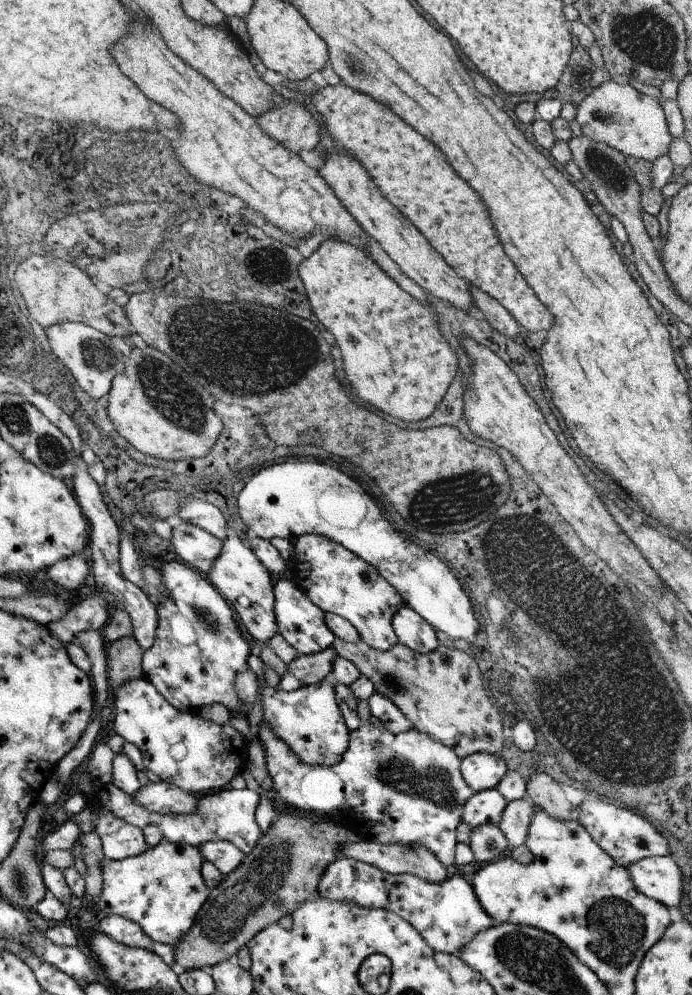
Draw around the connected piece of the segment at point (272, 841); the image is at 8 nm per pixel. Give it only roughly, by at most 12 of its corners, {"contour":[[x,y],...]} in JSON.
{"contour":[[278,809],[212,889],[175,968],[234,958],[319,898],[344,843],[334,820]]}

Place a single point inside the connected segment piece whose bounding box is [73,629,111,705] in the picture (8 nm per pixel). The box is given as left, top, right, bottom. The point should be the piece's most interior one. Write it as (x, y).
(92, 641)

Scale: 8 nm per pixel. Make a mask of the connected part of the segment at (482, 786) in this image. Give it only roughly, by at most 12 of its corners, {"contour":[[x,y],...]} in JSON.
{"contour":[[474,753],[461,772],[474,792],[496,787],[508,770],[501,758]]}

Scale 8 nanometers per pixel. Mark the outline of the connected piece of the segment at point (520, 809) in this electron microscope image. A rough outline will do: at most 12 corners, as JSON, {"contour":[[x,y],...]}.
{"contour":[[508,802],[501,831],[512,849],[526,842],[536,804]]}

